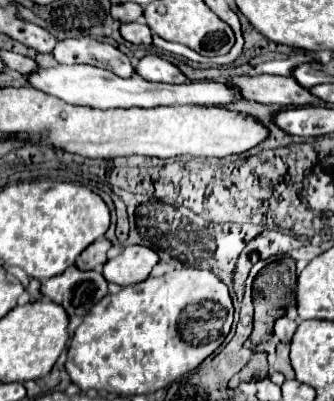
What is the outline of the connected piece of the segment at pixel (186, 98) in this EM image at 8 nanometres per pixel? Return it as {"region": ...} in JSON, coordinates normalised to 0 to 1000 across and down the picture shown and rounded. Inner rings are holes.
{"region":[[[180,160],[168,170],[114,170],[108,180],[84,185],[90,214],[168,239],[204,259],[251,259],[281,269],[383,269],[383,264],[515,264],[515,259],[605,259],[605,264],[677,264],[719,244],[707,214],[677,214],[659,204],[557,204],[539,214],[521,209],[461,209],[413,185],[389,195],[359,195],[329,175],[269,160]]]}

